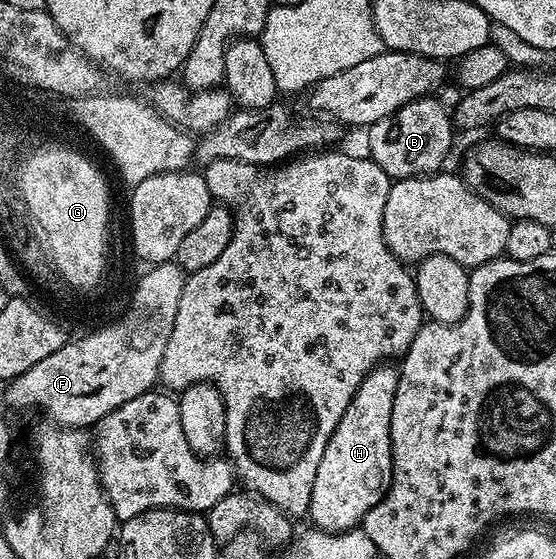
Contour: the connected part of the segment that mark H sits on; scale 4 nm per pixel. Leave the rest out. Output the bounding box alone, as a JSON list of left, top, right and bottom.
[308,365,398,534]

